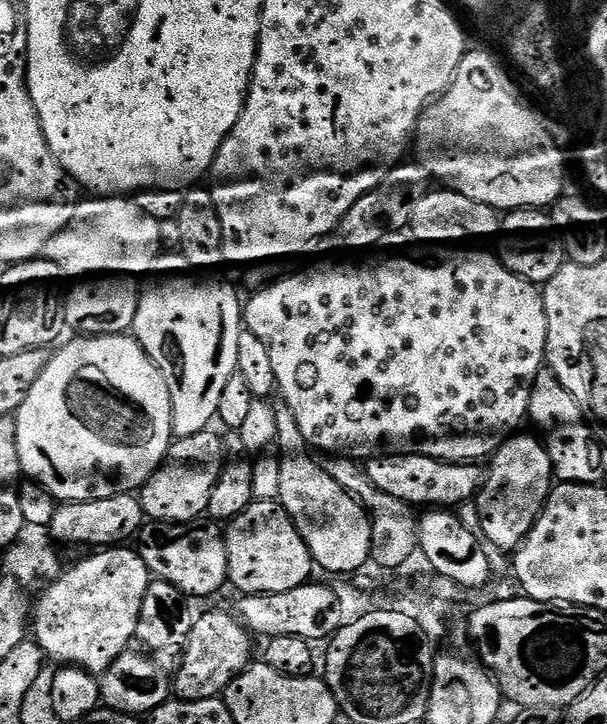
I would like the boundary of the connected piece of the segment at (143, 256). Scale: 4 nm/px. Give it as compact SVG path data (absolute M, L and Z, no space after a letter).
M93 195L88 199L92 200L81 199L77 203L74 218L46 242L43 259L58 262L68 278L86 278L91 274L127 274L140 278L143 272L151 273L162 255L161 221L150 218L132 198Z

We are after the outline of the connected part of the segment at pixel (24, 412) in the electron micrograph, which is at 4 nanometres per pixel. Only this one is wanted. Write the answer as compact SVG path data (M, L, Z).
M131 334L81 335L72 339L76 340L61 343L55 349L57 352L49 355L46 370L30 386L26 402L14 413L23 475L50 490L60 502L101 500L123 492L135 493L160 469L174 439L166 378Z

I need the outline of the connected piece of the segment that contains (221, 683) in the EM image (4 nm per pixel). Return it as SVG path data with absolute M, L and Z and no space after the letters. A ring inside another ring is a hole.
M210 610L193 619L190 638L183 649L184 660L177 676L173 677L175 697L186 701L204 701L219 697L230 681L252 662L253 637L230 612Z

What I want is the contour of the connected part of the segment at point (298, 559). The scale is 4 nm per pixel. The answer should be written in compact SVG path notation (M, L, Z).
M253 500L249 508L235 516L227 525L224 541L228 558L228 578L231 587L237 588L237 593L245 596L286 594L286 590L294 590L313 579L314 565L310 550L306 542L302 542L302 534L298 534L294 522L286 514L284 507L277 501Z

